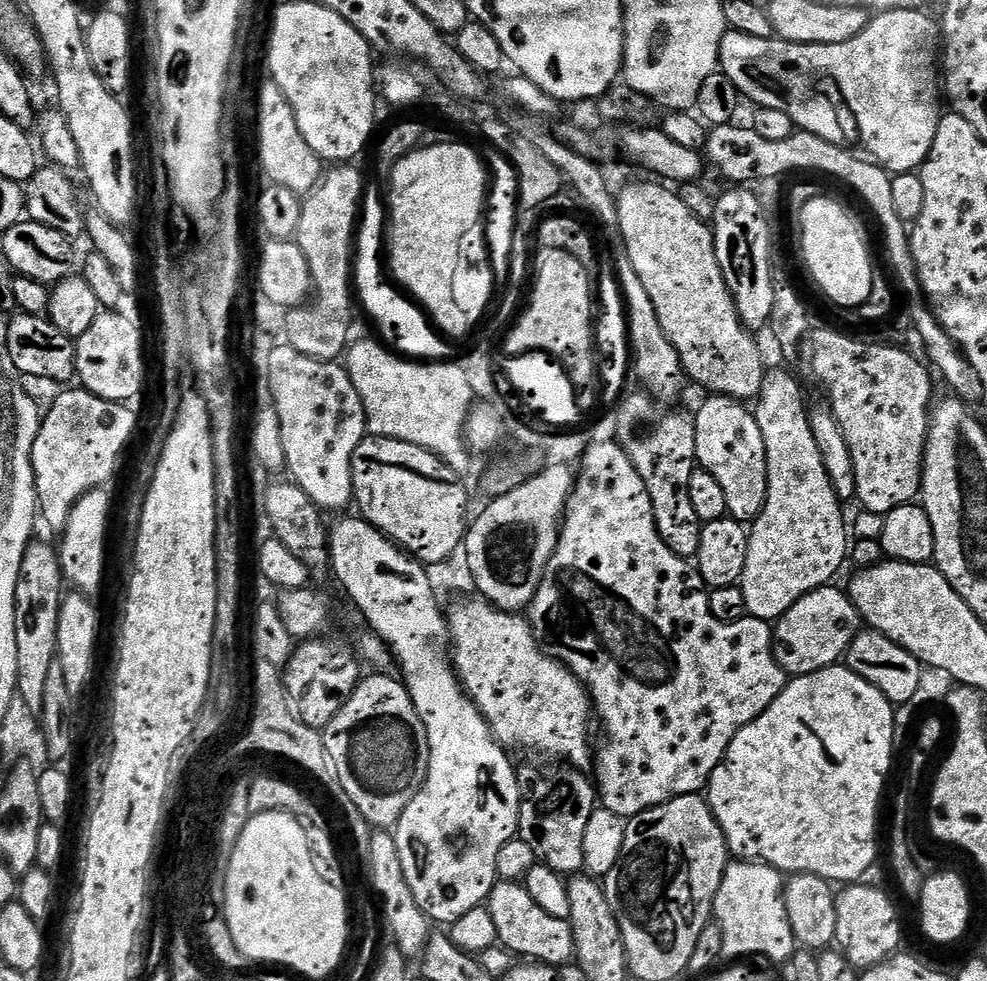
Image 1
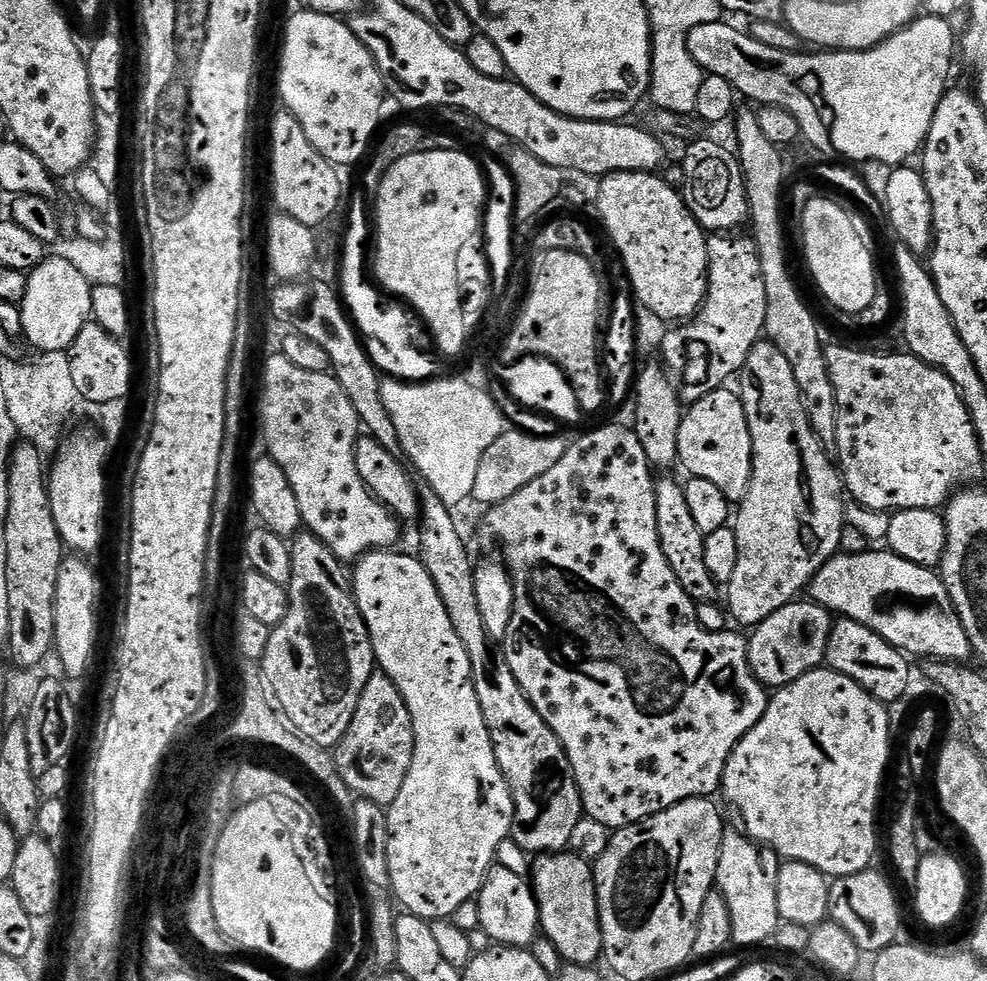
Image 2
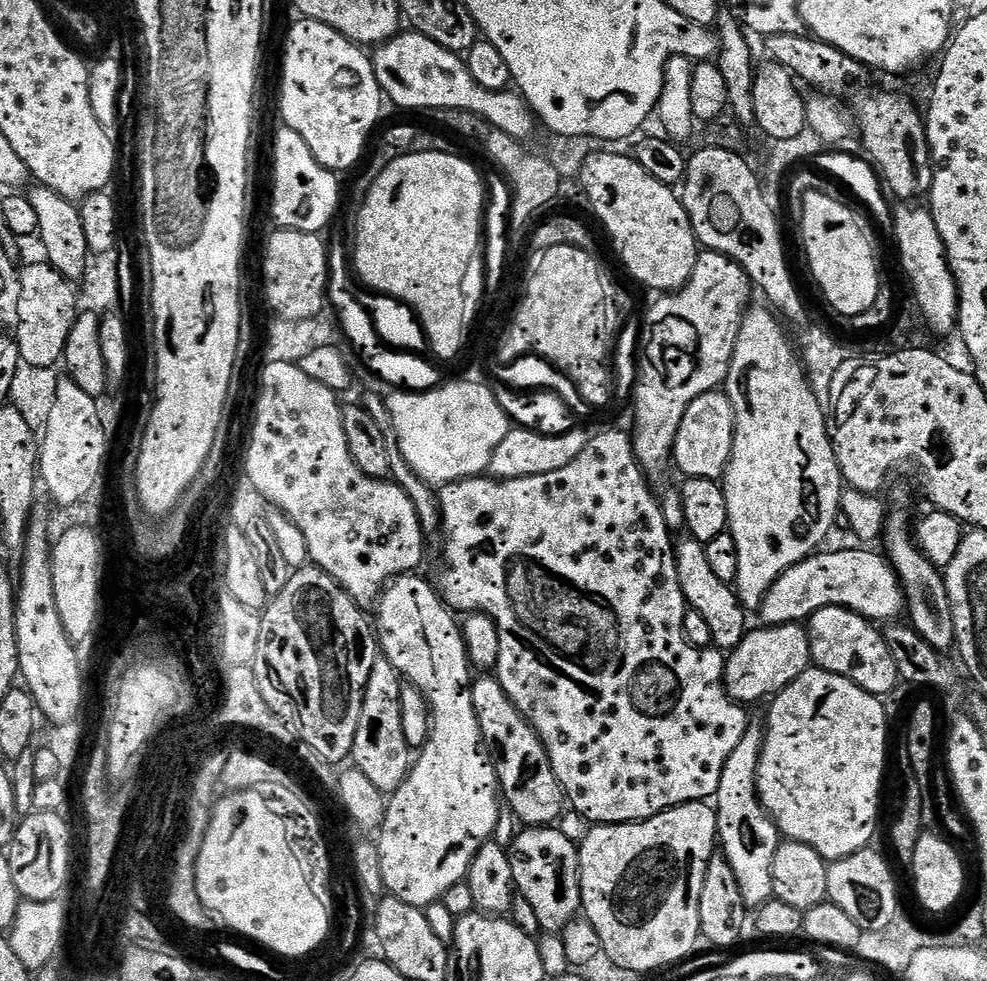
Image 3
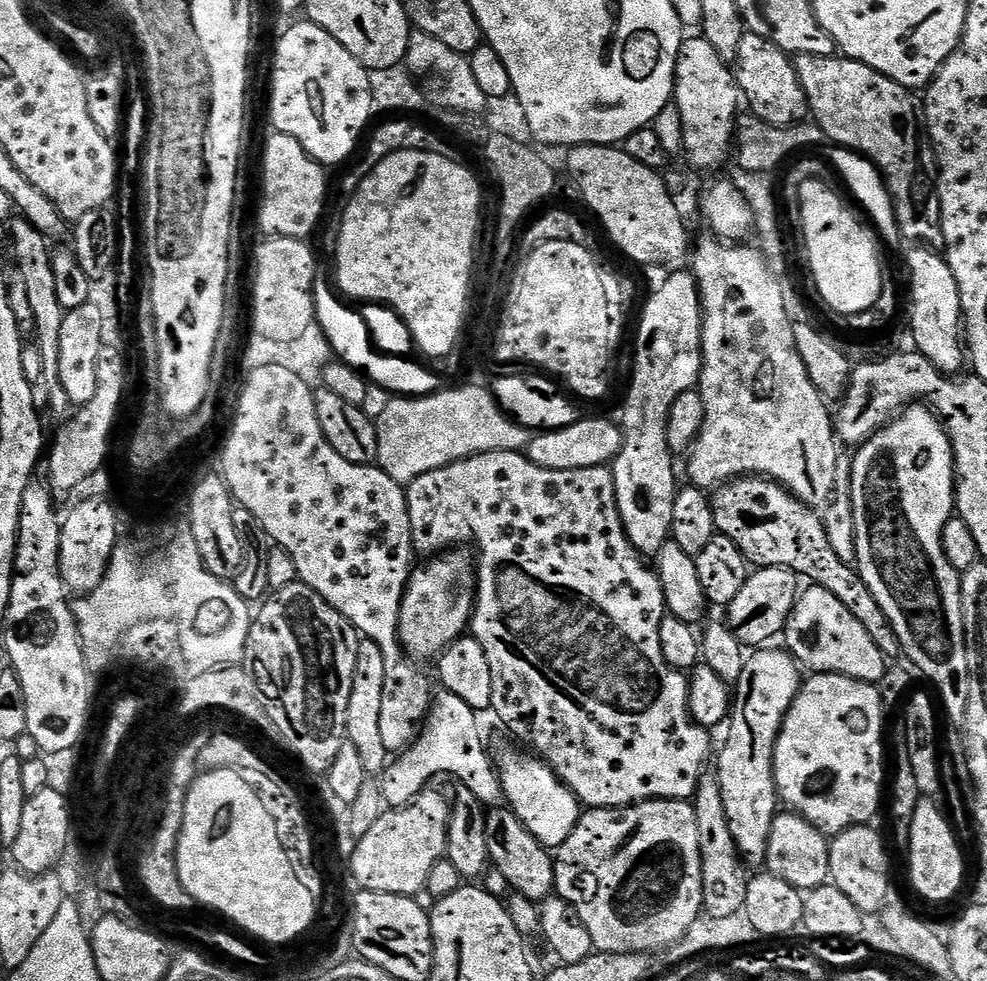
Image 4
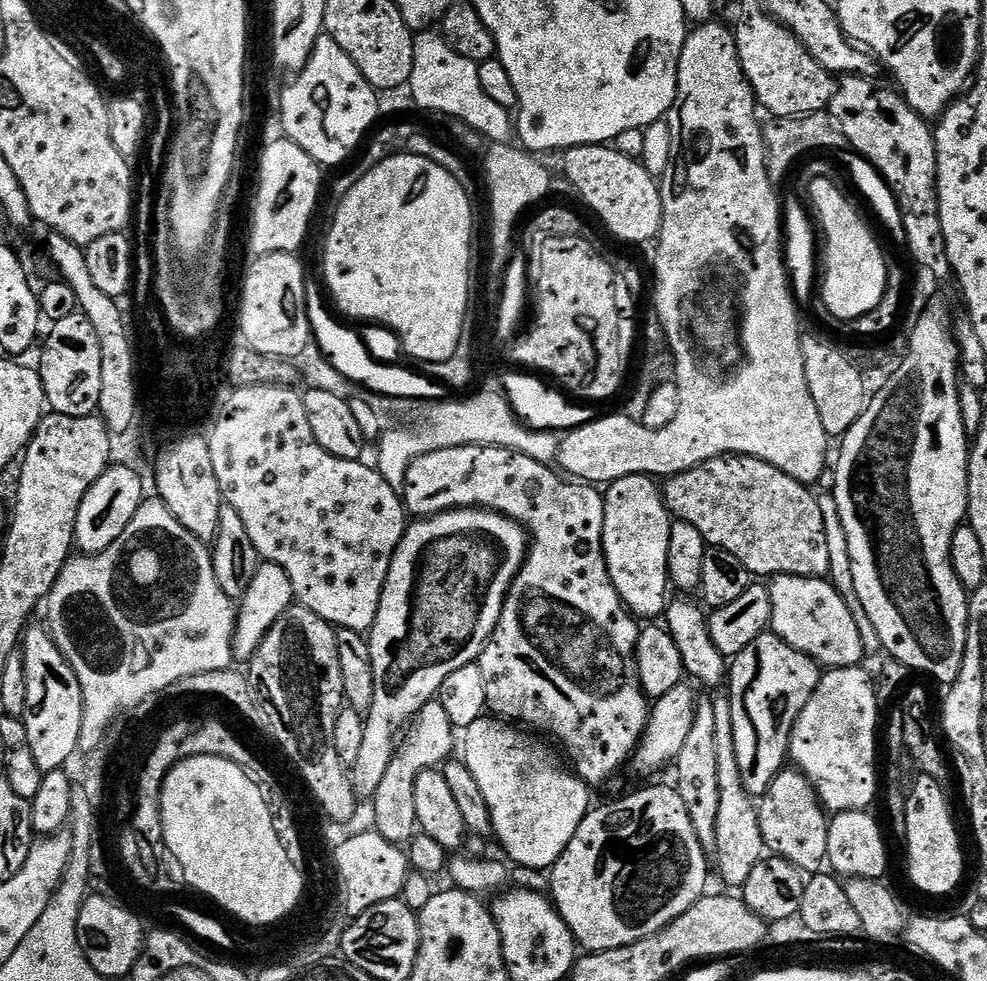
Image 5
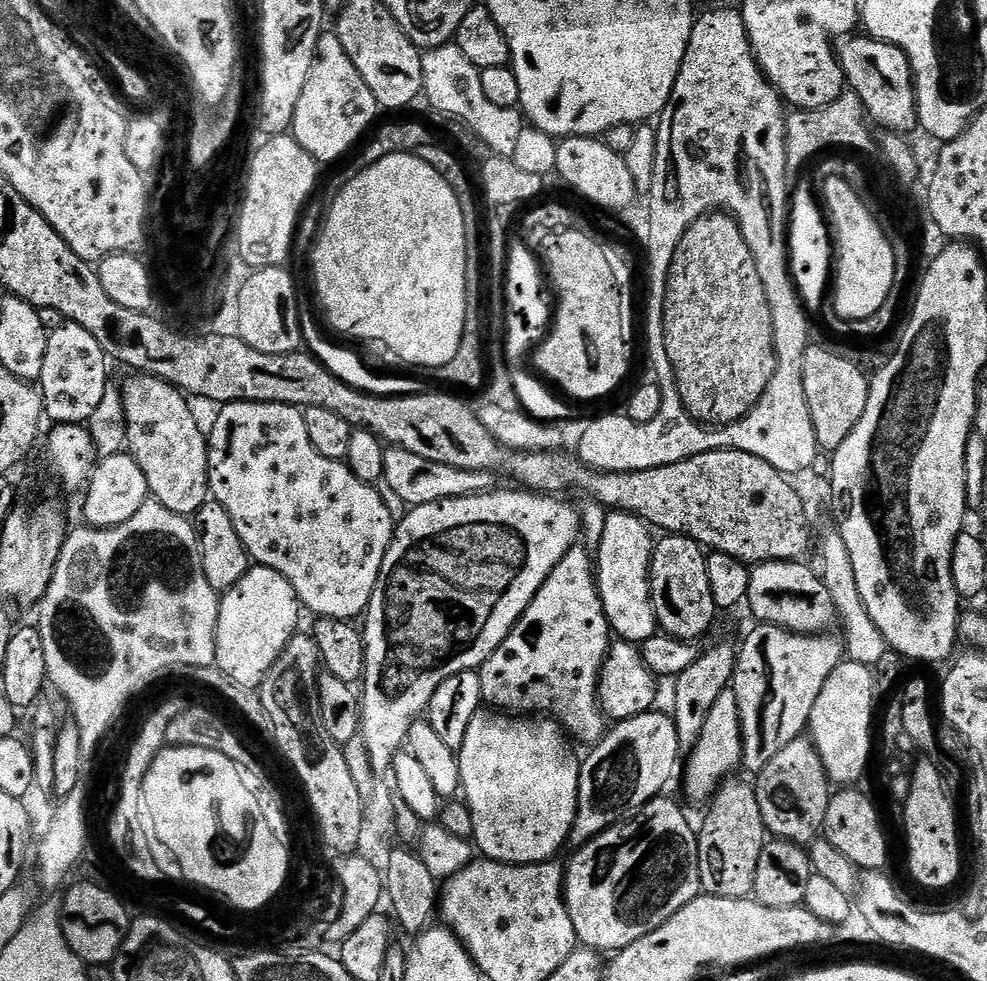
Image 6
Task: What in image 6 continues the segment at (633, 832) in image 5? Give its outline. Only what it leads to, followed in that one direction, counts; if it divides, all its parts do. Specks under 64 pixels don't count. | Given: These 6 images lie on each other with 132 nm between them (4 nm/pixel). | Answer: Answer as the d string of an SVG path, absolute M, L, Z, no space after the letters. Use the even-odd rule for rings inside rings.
M664 794L654 797L650 802L643 804L640 811L633 812L631 816L621 820L620 823L612 824L607 830L597 834L594 839L587 840L586 843L579 845L575 849L576 853L573 854L572 861L566 864L564 901L570 914L570 922L574 922L577 941L583 947L591 948L601 954L618 953L626 946L630 946L630 942L638 942L638 938L646 938L646 934L650 934L650 930L658 930L658 926L662 926L662 922L666 922L666 918L678 914L678 910L682 910L682 906L686 906L686 902L690 902L695 896L701 895L697 829L694 827L694 824L692 828L687 814L674 801L667 800L666 797L667 795Z

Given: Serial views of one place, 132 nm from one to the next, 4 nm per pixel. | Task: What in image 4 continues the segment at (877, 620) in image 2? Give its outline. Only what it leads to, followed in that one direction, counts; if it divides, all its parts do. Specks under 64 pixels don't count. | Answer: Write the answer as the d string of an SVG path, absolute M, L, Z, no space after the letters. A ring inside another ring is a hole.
M756 568L749 575L746 586L734 598L734 602L726 605L726 619L731 624L738 642L745 649L756 650L783 633L789 616L800 593L799 577L786 568Z

